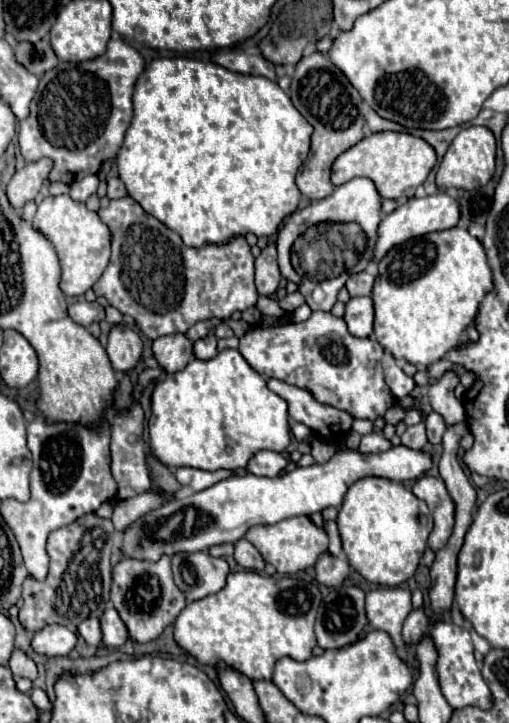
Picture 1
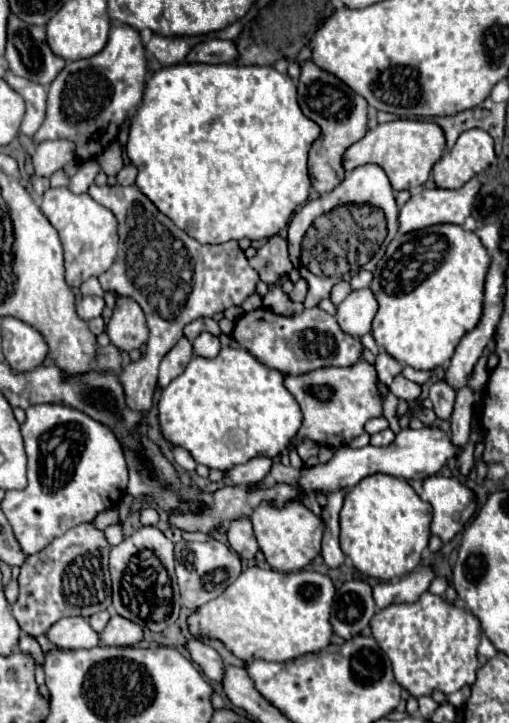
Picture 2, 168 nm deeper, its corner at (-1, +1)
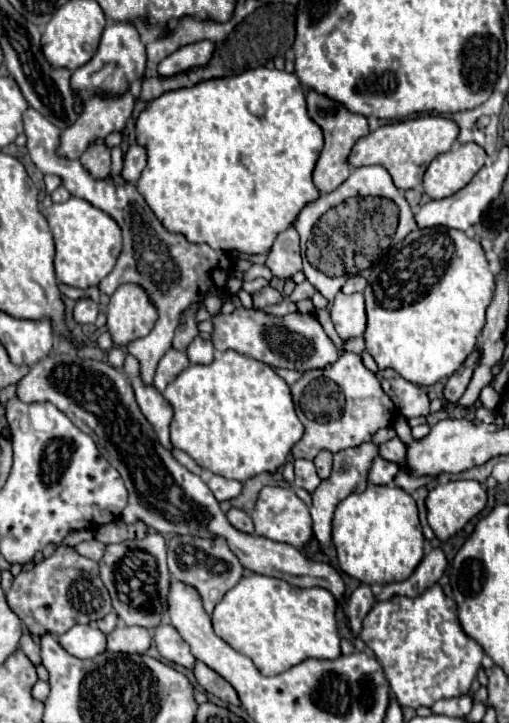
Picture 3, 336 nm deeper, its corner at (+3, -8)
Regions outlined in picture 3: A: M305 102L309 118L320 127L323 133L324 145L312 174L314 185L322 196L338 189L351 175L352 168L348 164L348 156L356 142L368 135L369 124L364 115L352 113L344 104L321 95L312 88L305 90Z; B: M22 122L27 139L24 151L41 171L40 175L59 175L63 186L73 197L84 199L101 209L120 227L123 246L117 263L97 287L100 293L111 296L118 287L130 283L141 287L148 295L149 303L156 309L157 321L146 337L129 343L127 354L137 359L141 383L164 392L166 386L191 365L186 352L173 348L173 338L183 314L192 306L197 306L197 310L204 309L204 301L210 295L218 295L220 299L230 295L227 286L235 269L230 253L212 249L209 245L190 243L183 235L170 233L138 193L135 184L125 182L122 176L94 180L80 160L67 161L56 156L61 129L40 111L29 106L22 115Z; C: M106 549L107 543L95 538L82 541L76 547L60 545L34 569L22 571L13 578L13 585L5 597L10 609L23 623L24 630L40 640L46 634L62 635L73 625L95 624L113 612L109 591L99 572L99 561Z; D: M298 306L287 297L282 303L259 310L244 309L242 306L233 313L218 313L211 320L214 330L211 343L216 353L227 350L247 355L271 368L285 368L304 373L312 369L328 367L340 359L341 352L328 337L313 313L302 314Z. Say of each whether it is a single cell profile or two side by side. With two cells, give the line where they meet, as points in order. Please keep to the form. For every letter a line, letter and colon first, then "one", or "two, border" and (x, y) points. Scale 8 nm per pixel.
A: one
B: two, border (172, 348), (157, 363), (152, 380), (153, 385)
C: two, border (75, 547), (81, 554), (98, 562)
D: two, border (259, 310), (273, 316), (297, 312)

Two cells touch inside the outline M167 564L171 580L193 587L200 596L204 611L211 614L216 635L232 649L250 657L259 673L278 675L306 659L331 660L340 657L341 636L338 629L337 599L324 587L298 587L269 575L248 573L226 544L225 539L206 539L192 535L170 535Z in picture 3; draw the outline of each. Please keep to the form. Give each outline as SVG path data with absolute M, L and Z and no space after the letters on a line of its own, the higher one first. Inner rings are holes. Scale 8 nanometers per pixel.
M170 535L167 542L167 564L171 580L193 587L200 596L204 611L211 614L224 595L247 573L225 539L206 539L192 535Z
M245 573L211 613L216 635L250 657L259 673L278 675L306 659L340 657L337 599L324 587L298 587L269 575Z

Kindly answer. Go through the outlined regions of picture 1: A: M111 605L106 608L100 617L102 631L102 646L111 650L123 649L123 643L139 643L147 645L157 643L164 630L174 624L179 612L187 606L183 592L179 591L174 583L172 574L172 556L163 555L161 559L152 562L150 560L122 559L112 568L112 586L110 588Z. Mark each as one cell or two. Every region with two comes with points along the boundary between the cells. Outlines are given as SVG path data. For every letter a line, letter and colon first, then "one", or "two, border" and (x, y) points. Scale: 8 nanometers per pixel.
A: two, border (111, 605), (126, 628), (129, 642)

